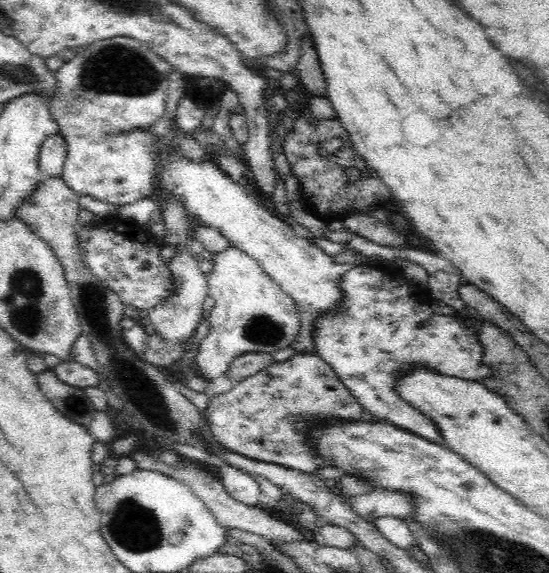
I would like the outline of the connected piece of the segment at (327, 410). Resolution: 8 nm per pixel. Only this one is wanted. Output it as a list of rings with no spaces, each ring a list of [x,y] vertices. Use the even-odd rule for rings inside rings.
[[[295,352],[295,354],[288,360],[274,362],[271,366],[267,366],[267,368],[257,372],[257,374],[244,378],[228,392],[220,393],[218,395],[210,393],[210,398],[206,405],[207,408],[205,408],[204,415],[206,422],[211,429],[211,434],[213,434],[212,438],[214,442],[220,444],[223,448],[226,448],[231,452],[236,452],[237,454],[242,454],[253,460],[262,460],[263,462],[279,464],[312,475],[317,472],[319,468],[325,468],[328,464],[324,457],[319,455],[318,452],[315,451],[315,447],[311,445],[311,435],[309,435],[309,432],[313,430],[313,425],[311,424],[313,424],[313,422],[327,422],[327,420],[330,420],[330,422],[333,422],[333,420],[361,420],[361,414],[363,414],[364,409],[351,394],[351,391],[339,380],[336,372],[316,352]]]

